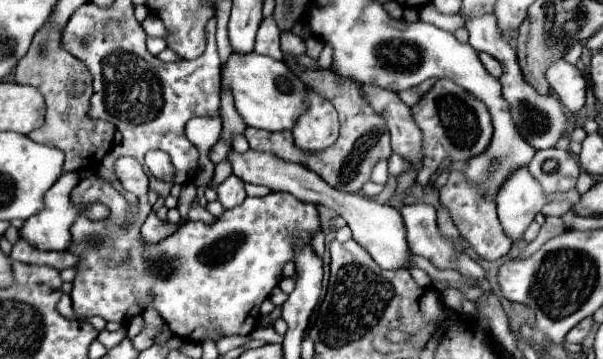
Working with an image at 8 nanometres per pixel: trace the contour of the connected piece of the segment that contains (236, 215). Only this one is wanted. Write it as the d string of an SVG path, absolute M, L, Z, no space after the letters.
M121 157L115 163L115 171L123 187L139 195L137 213L131 221L131 205L97 171L73 191L75 203L99 201L111 207L111 217L105 223L79 219L71 229L75 243L69 251L83 255L71 291L73 309L81 317L99 315L105 321L133 319L147 309L149 293L153 293L153 307L167 321L173 335L181 339L209 339L209 319L217 337L249 335L259 325L259 305L279 283L285 263L293 261L293 245L309 245L313 233L321 231L315 205L301 203L289 193L269 193L265 197L247 197L209 225L189 221L161 243L143 245L139 229L151 209L147 203L149 179L131 157Z

